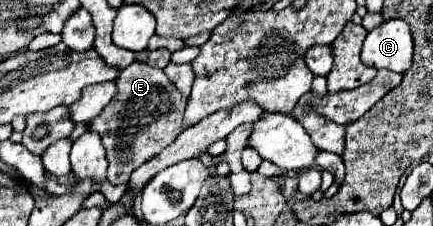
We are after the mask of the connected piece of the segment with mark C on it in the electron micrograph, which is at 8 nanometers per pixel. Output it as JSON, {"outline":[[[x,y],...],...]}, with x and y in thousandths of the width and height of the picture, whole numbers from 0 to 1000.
{"outline":[[[898,84],[852,137],[834,270],[848,296],[898,305],[912,323],[935,323],[949,296],[954,173],[945,111],[931,84]]]}

